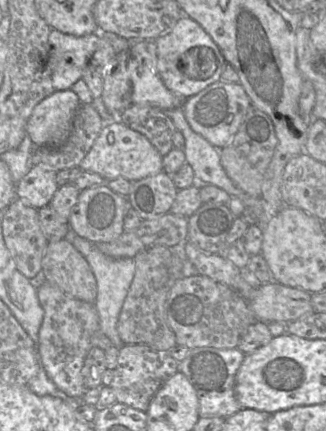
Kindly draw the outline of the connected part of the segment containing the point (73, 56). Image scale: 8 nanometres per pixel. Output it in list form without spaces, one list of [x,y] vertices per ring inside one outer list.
[[[51,29],[50,76],[55,90],[70,89],[80,78],[95,51],[111,45],[115,53],[129,50],[132,41],[113,33],[74,36]]]

